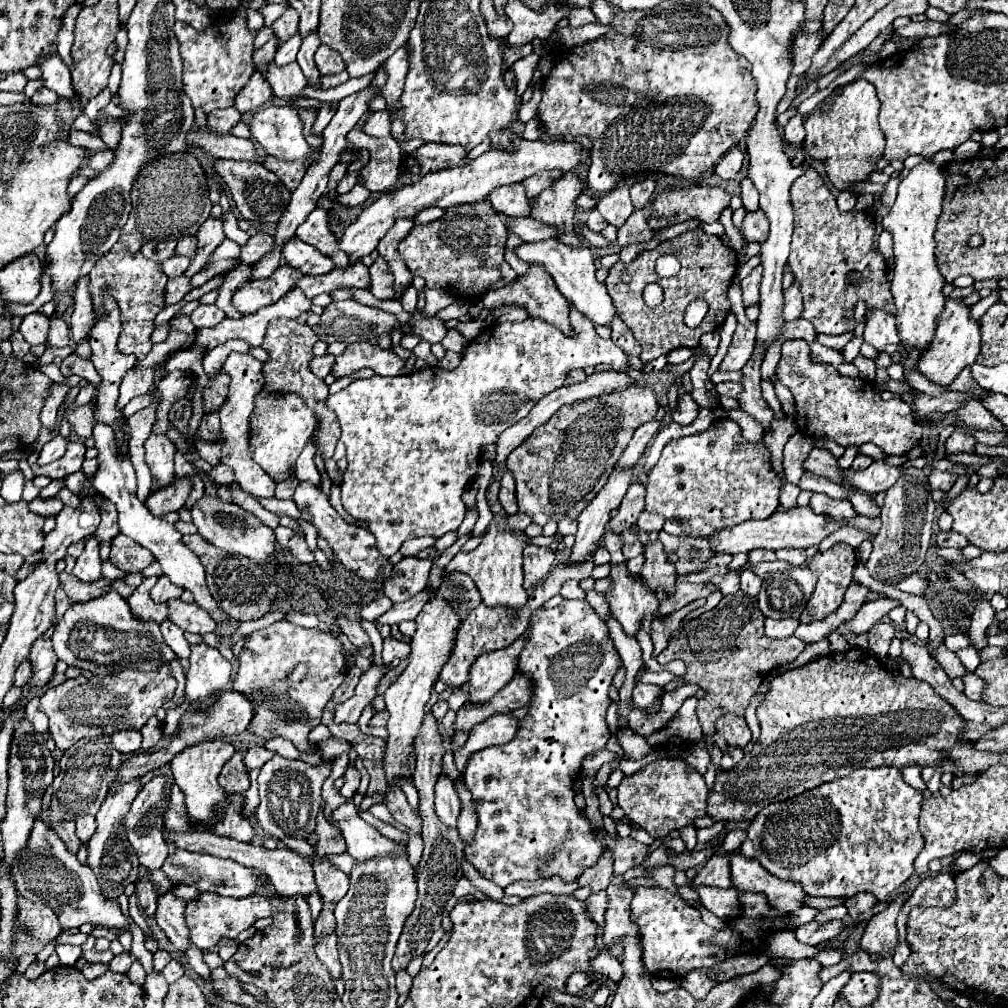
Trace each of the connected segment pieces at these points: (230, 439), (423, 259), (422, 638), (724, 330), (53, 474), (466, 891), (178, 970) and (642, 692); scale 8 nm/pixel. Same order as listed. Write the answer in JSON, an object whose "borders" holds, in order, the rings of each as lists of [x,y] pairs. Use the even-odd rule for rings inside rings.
{"borders":[[[[232,352],[227,356],[221,370],[229,374],[231,384],[229,384],[229,396],[225,396],[225,404],[219,410],[219,414],[221,414],[221,438],[219,438],[219,444],[221,444],[221,462],[227,464],[229,468],[233,468],[235,480],[241,484],[241,488],[245,492],[249,492],[251,496],[271,498],[275,494],[277,484],[275,484],[273,478],[267,476],[265,470],[261,470],[255,464],[255,460],[251,456],[251,448],[249,448],[249,416],[253,414],[255,396],[263,388],[261,368],[263,368],[263,364],[259,360],[255,360],[249,353]]],[[[483,202],[483,210],[447,210],[447,218],[441,218],[439,222],[445,222],[447,226],[437,225],[437,221],[429,226],[415,226],[399,244],[401,258],[415,276],[425,278],[427,288],[447,288],[457,296],[471,294],[479,298],[517,278],[503,258],[507,242],[505,222],[489,202]],[[443,232],[447,232],[447,240],[443,238]]],[[[439,596],[429,600],[429,604],[425,604],[425,608],[421,610],[421,614],[417,616],[415,622],[417,622],[417,630],[415,630],[415,636],[411,640],[409,664],[403,670],[403,674],[385,692],[385,702],[387,702],[387,710],[389,710],[391,718],[387,722],[389,740],[387,740],[387,756],[385,756],[383,766],[385,766],[385,772],[387,772],[389,786],[393,786],[395,778],[399,774],[411,776],[405,762],[407,762],[409,750],[413,746],[413,740],[415,740],[415,736],[419,732],[419,726],[421,726],[421,720],[423,720],[423,706],[429,700],[431,686],[435,684],[441,668],[449,660],[449,652],[453,650],[455,632],[459,628],[459,616],[451,608],[451,604],[445,602]],[[431,672],[433,672],[433,676],[431,676]]],[[[731,312],[729,316],[727,316],[727,320],[725,320],[725,324],[721,326],[721,330],[719,330],[719,334],[721,334],[721,344],[719,344],[719,350],[717,350],[717,354],[711,358],[711,368],[709,368],[709,380],[707,380],[707,389],[710,392],[713,392],[714,384],[712,384],[710,378],[713,375],[717,368],[719,368],[719,364],[721,364],[721,360],[725,358],[725,354],[727,354],[727,348],[729,348],[729,344],[731,344],[731,336],[733,336],[733,332],[735,332],[735,326],[737,326],[737,318],[735,318],[735,314]]],[[[69,442],[67,452],[59,460],[55,460],[55,462],[51,462],[47,466],[33,464],[31,468],[33,468],[35,476],[41,474],[41,476],[49,476],[53,480],[59,480],[59,478],[63,478],[67,474],[73,474],[73,472],[81,470],[83,458],[85,458],[85,444],[81,444],[81,442]]],[[[463,877],[463,878],[461,878],[461,880],[459,880],[459,882],[457,883],[457,886],[455,887],[455,890],[453,891],[453,895],[457,898],[466,896],[466,895],[472,895],[477,900],[480,900],[480,901],[488,899],[488,897],[485,894],[483,894],[479,890],[477,890],[471,884],[471,882],[465,877]]],[[[171,960],[171,962],[163,968],[163,976],[165,976],[165,980],[167,980],[169,984],[173,984],[173,982],[177,982],[181,976],[185,976],[185,970],[183,970],[183,966],[181,966],[177,960]]],[[[637,684],[633,690],[633,702],[635,708],[647,710],[657,704],[657,710],[661,708],[661,688],[655,684]]]]}

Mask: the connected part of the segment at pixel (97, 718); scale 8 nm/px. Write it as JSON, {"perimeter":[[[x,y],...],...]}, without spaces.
{"perimeter":[[[163,666],[159,672],[135,672],[125,670],[119,674],[107,674],[107,676],[81,676],[73,680],[65,680],[61,686],[47,688],[47,692],[41,696],[39,710],[47,714],[49,718],[49,734],[57,748],[67,750],[77,740],[97,734],[115,734],[117,730],[139,730],[155,712],[161,708],[167,700],[173,698],[177,688],[177,680],[171,676],[169,666]]]}

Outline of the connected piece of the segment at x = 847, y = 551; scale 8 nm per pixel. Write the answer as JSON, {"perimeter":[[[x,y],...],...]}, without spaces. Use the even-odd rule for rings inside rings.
{"perimeter":[[[837,544],[831,550],[813,556],[809,568],[817,574],[819,582],[799,622],[821,620],[821,616],[829,616],[829,612],[835,612],[841,606],[843,594],[853,580],[855,564],[857,554],[849,544]]]}

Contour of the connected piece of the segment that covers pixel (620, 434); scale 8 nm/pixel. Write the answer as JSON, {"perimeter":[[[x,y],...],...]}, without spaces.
{"perimeter":[[[629,386],[627,390],[613,392],[609,396],[599,396],[559,408],[541,428],[537,428],[537,432],[533,432],[533,436],[529,436],[521,446],[517,446],[507,458],[507,470],[513,472],[517,484],[519,512],[531,516],[531,520],[539,526],[545,526],[551,518],[577,518],[581,510],[593,500],[597,490],[601,490],[601,486],[607,482],[607,476],[611,474],[613,466],[633,438],[633,432],[643,422],[655,418],[657,408],[659,404],[655,392],[643,386]]]}

